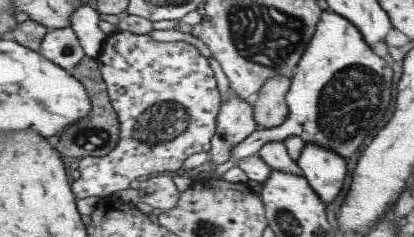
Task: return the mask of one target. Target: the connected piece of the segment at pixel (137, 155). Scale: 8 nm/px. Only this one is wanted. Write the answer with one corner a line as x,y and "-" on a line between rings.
118,30
107,37
97,59
113,107
118,110
121,138
117,148
107,154
107,158
81,160
81,178
73,184
77,199
99,197
109,200
115,193
131,188
133,180
141,181
151,176
175,172
183,168
191,154
210,152
223,100
217,88
215,72
195,44
184,41
158,42
150,34

